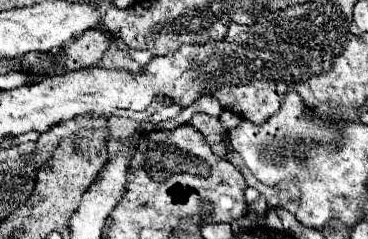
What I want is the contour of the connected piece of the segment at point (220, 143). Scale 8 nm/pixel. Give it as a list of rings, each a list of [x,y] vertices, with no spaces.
[[[197,113],[189,119],[189,125],[193,125],[195,129],[199,129],[205,135],[205,139],[209,141],[213,153],[217,153],[217,157],[231,161],[231,151],[233,149],[231,149],[231,143],[229,143],[229,135],[223,129],[219,117]]]

